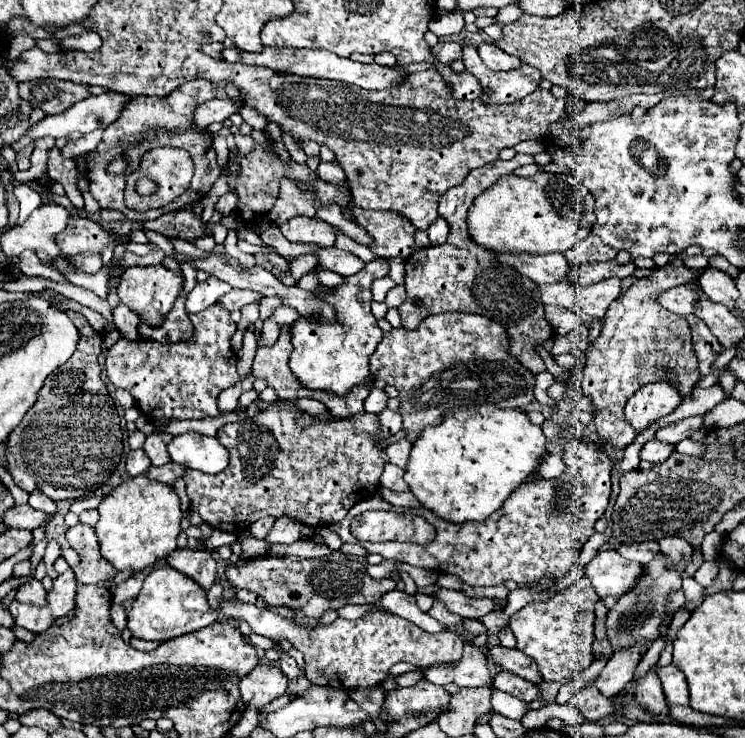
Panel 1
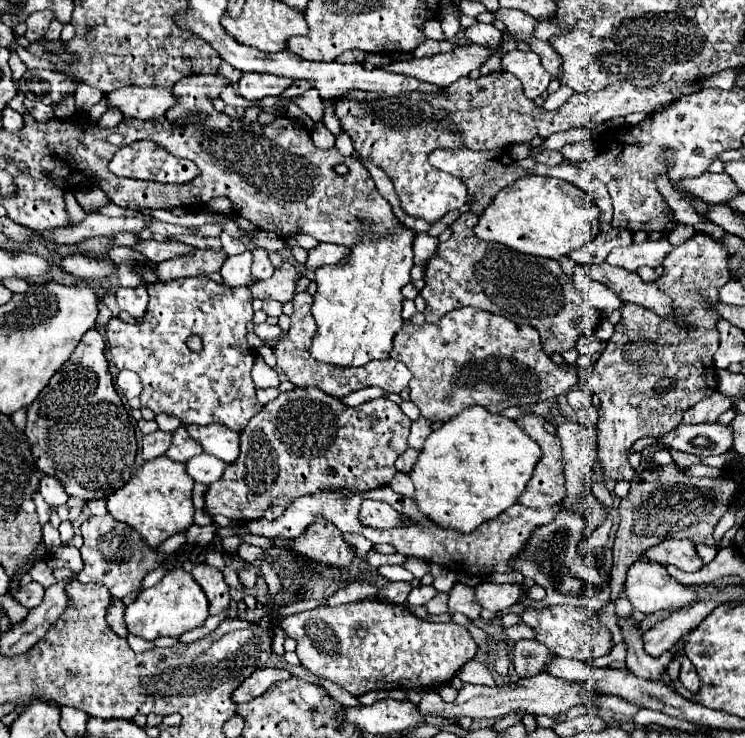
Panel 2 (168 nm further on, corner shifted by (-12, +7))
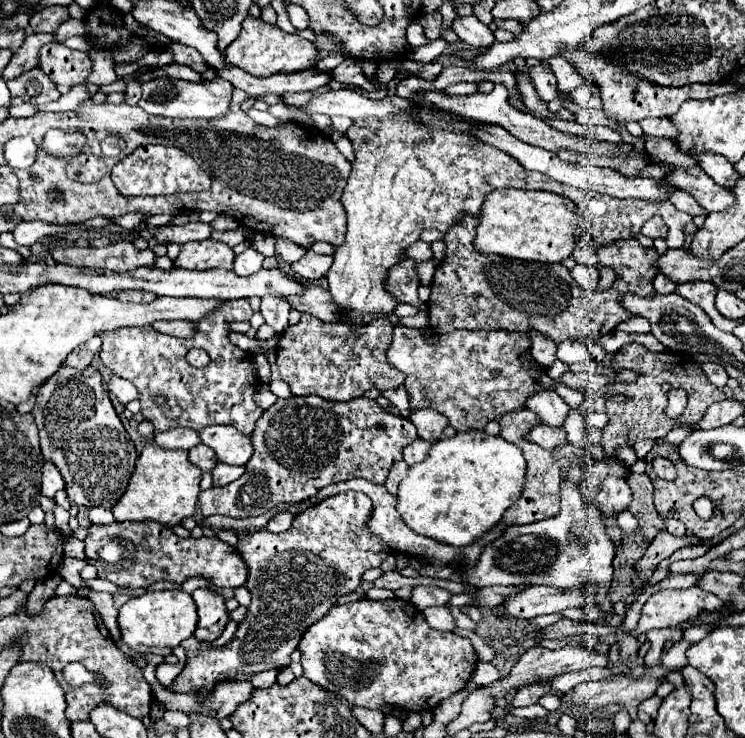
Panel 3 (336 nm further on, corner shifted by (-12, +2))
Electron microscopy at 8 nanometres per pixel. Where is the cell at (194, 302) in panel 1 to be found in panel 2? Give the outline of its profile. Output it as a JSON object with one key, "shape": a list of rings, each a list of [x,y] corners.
{"shape":[[[246,250],[238,256],[228,256],[224,266],[220,268],[220,276],[226,286],[248,286],[252,284],[252,274],[250,274],[250,264],[252,264],[252,252]]]}

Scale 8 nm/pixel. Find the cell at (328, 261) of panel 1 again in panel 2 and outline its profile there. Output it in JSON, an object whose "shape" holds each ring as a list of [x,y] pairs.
{"shape":[[[320,242],[316,248],[312,248],[308,252],[308,262],[306,266],[312,268],[320,268],[320,266],[330,266],[330,264],[344,264],[348,258],[350,248],[346,246],[338,246],[338,244],[328,244],[328,242]]]}

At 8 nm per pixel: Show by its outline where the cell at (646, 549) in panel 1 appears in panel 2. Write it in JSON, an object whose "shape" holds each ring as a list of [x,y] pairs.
{"shape":[[[664,540],[646,550],[648,560],[658,564],[674,564],[684,572],[694,572],[704,566],[698,558],[692,540]]]}

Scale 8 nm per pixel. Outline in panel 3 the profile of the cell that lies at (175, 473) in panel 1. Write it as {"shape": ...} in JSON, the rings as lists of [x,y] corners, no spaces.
{"shape":[[[220,463],[216,465],[216,469],[212,471],[214,477],[214,485],[228,485],[232,481],[236,481],[238,477],[242,477],[246,469],[244,467],[236,467],[236,465],[228,465],[228,463]]]}

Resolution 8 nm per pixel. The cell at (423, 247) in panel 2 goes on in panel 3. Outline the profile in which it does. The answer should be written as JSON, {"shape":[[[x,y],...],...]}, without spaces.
{"shape":[[[400,261],[394,267],[388,269],[384,287],[386,291],[398,301],[398,303],[410,303],[414,307],[418,307],[420,311],[426,311],[426,303],[418,299],[418,277],[416,277],[416,267],[418,261]]]}

